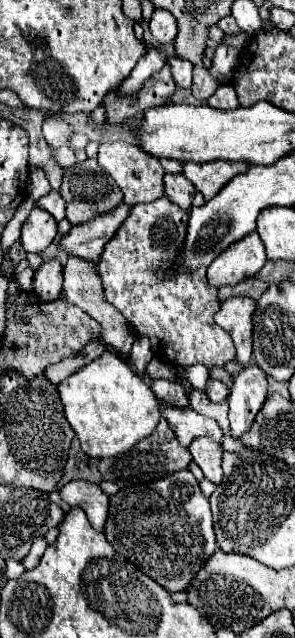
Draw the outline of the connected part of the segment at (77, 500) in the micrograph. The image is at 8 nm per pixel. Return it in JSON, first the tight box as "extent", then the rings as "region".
{"extent":[59,480,109,532],"region":[[[73,480],[73,482],[65,484],[59,490],[59,494],[69,506],[83,508],[91,526],[97,532],[103,532],[105,522],[107,522],[107,512],[109,512],[109,496],[101,490],[101,486],[97,486],[93,482]]]}

